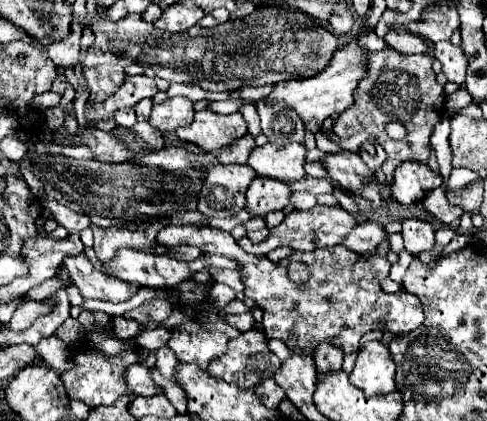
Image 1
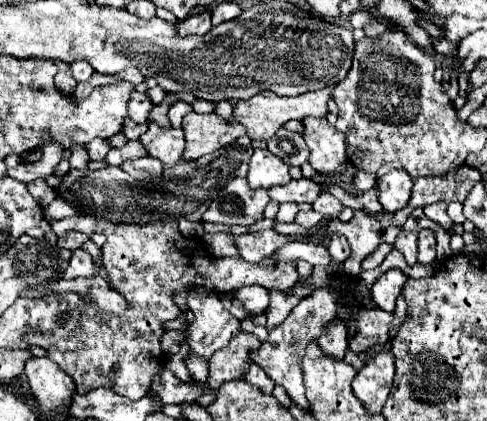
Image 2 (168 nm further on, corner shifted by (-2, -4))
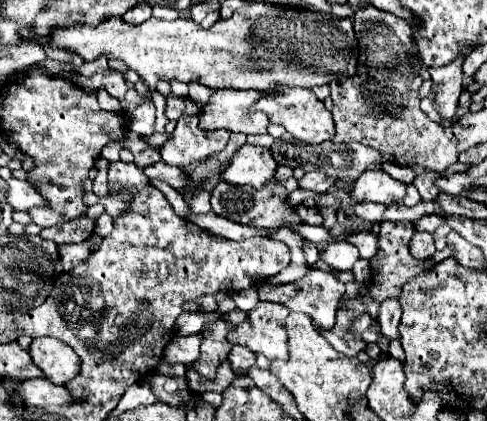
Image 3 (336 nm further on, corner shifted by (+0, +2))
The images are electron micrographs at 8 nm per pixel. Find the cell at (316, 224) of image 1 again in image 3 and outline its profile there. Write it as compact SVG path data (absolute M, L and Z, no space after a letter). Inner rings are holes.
M298 206L296 214L306 222L306 224L312 224L312 226L322 226L322 216L316 208L306 208L306 206Z

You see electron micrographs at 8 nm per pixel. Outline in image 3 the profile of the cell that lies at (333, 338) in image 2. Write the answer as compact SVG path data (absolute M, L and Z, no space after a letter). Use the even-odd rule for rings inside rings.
M318 268L308 270L306 276L300 278L300 280L296 280L296 282L280 284L280 286L268 286L268 284L264 284L264 286L258 288L258 298L260 300L278 302L282 306L288 306L294 312L302 312L302 314L310 316L322 328L332 328L334 326L338 302L342 300L342 296L344 296L344 284L336 276L332 276L328 272L322 272Z

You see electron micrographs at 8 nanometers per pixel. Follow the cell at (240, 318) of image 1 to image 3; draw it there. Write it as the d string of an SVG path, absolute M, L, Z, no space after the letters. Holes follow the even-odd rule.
M200 334L194 336L174 336L172 342L164 348L164 362L168 364L186 364L190 366L200 358Z

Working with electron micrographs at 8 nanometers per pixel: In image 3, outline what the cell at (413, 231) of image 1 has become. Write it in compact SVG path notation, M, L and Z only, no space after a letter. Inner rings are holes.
M416 232L410 240L410 254L418 260L430 258L436 252L434 248L434 238L430 232Z

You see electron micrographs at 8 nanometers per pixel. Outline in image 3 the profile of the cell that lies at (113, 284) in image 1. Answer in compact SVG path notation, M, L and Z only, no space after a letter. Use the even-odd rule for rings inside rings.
M84 240L84 242L78 242L78 244L60 244L58 246L58 254L60 254L60 262L64 266L64 270L72 270L76 264L80 264L82 260L88 258L90 254L90 244Z

